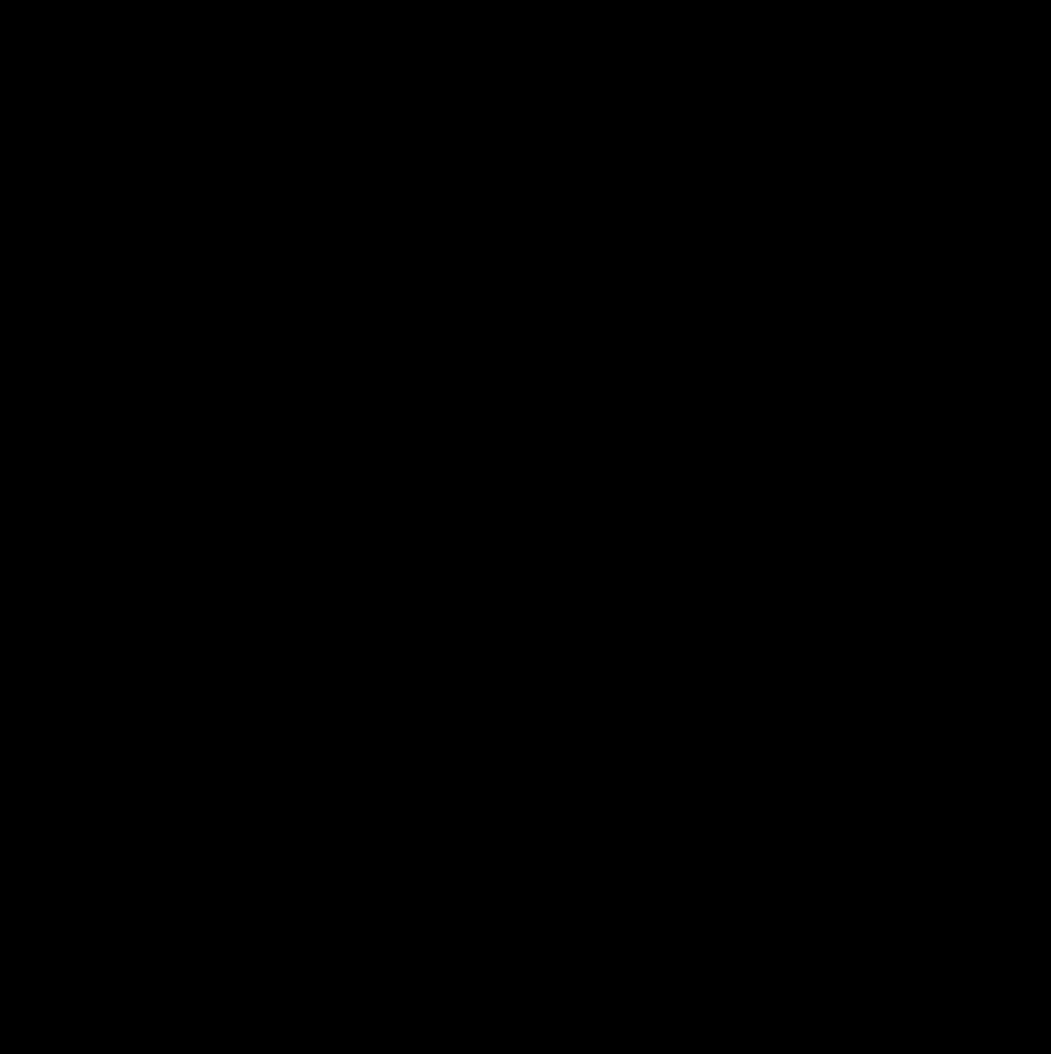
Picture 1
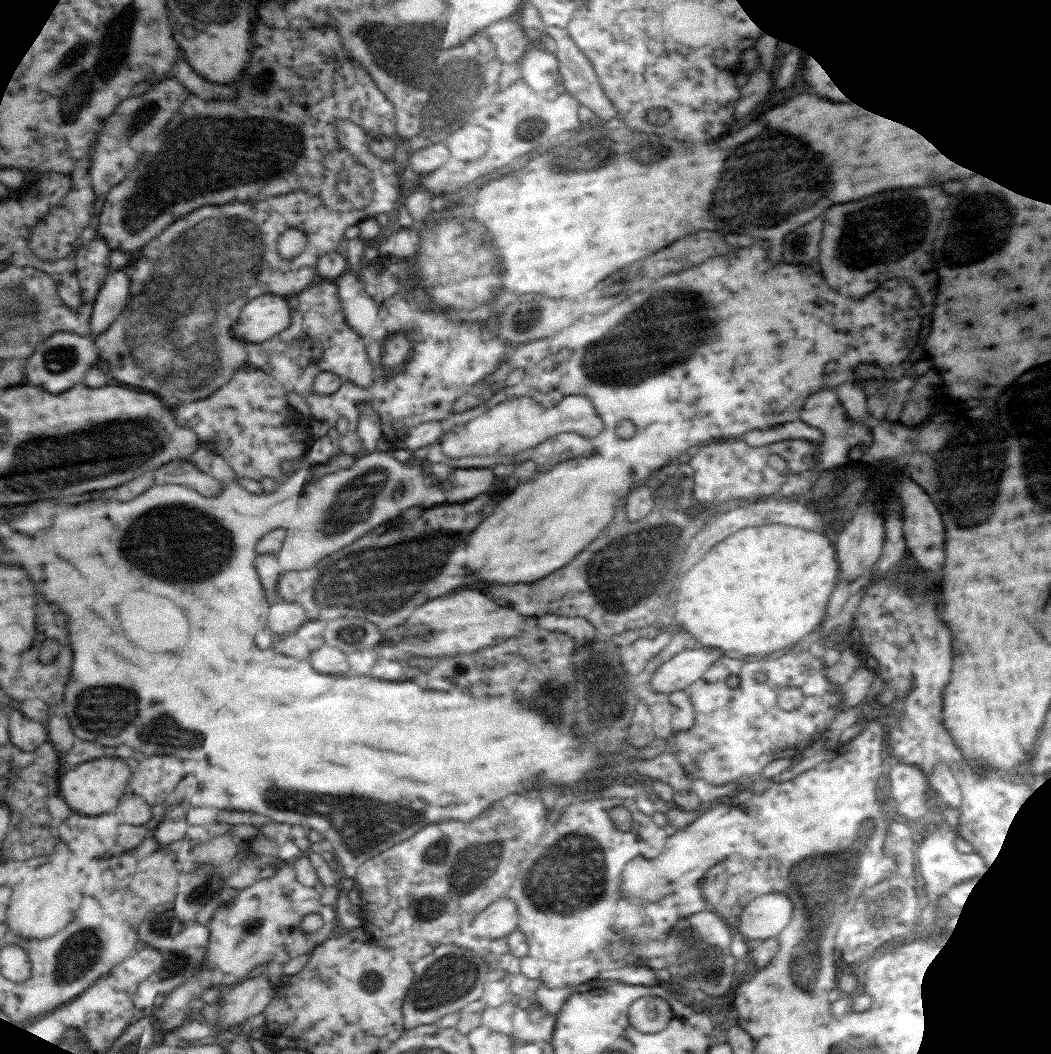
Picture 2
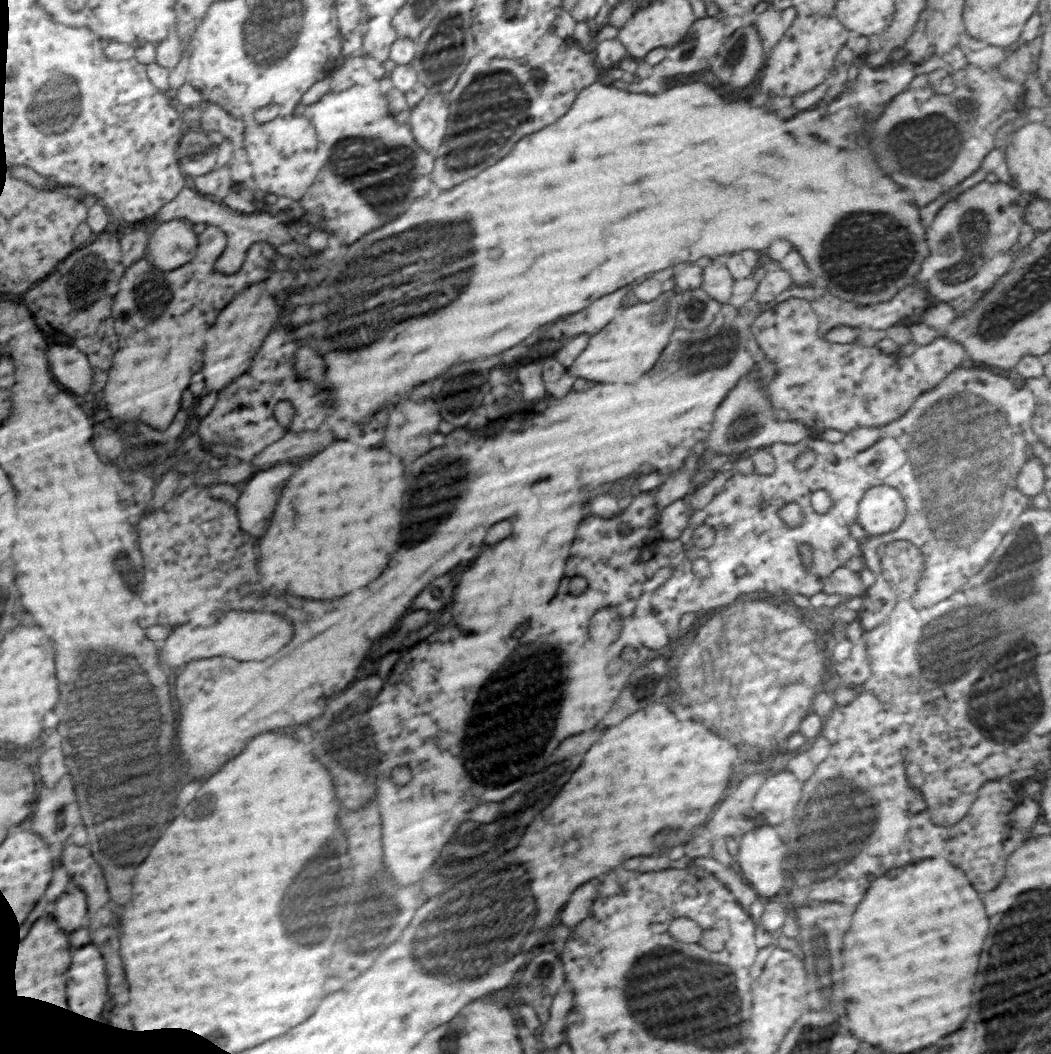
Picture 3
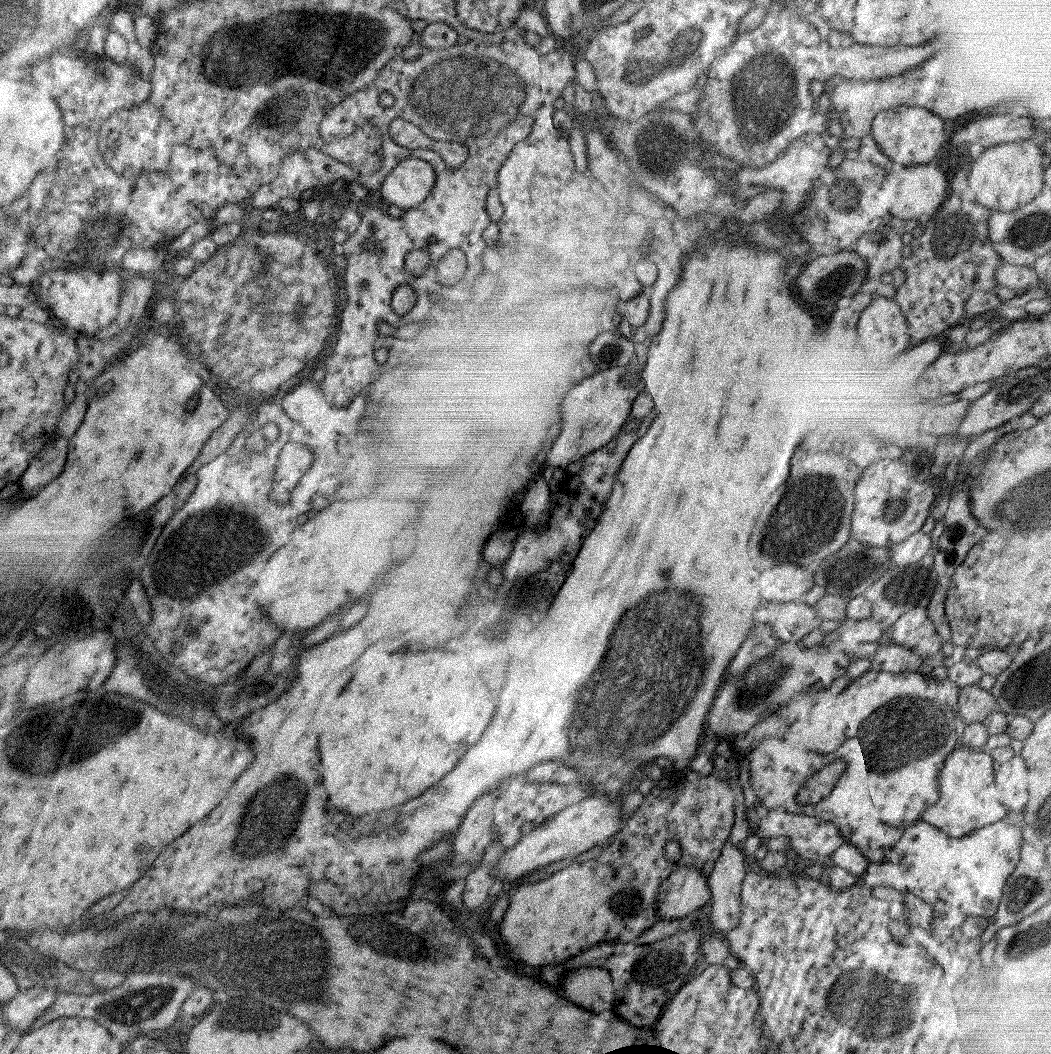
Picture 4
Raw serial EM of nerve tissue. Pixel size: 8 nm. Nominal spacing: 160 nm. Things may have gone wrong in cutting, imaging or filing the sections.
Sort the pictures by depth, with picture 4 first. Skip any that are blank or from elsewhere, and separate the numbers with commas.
4, 3, 2

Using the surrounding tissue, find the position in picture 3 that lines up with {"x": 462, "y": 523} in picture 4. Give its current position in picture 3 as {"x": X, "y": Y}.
{"x": 530, "y": 476}

